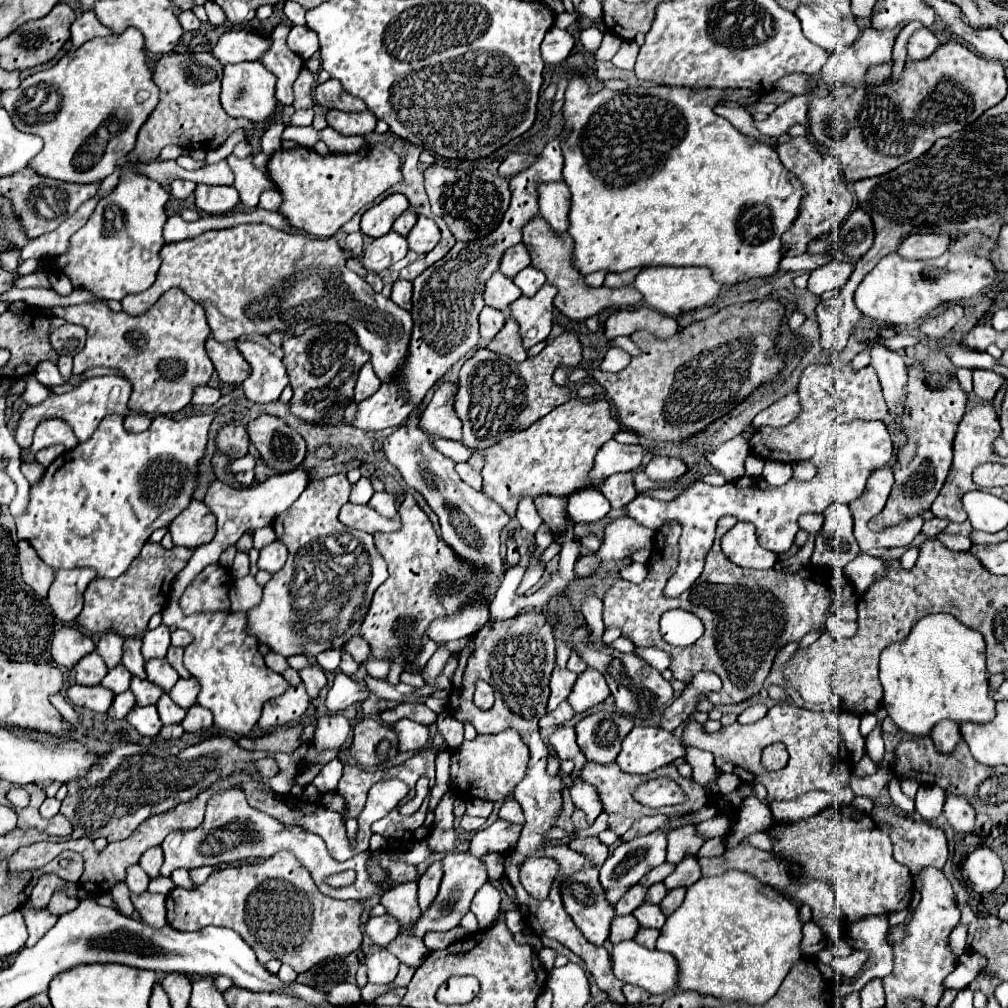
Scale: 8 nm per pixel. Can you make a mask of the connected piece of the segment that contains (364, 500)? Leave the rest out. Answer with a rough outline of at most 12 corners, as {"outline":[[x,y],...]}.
{"outline":[[360,478],[350,492],[352,504],[368,504],[372,486]]}

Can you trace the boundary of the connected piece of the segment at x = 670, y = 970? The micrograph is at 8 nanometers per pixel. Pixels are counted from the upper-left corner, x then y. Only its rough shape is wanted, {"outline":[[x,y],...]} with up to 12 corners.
{"outline":[[634,940],[614,944],[618,980],[650,994],[678,988],[676,960]]}

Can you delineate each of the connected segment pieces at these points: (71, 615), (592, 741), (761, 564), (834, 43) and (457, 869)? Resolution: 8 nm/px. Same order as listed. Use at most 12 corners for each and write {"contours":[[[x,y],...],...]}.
{"contours":[[[58,570],[48,604],[72,622],[84,602],[94,570]],[[606,710],[574,726],[584,756],[616,760],[632,718]],[[738,522],[722,552],[742,568],[768,570],[778,558],[764,550],[752,524]],[[800,4],[806,38],[828,52],[844,46],[842,22],[824,6]],[[466,850],[442,860],[434,902],[410,934],[446,932],[460,924],[488,880]]]}

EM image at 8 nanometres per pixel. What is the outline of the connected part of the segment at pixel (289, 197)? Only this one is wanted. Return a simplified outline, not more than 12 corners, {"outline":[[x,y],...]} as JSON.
{"outline":[[384,144],[270,156],[278,214],[316,238],[402,180]]}

